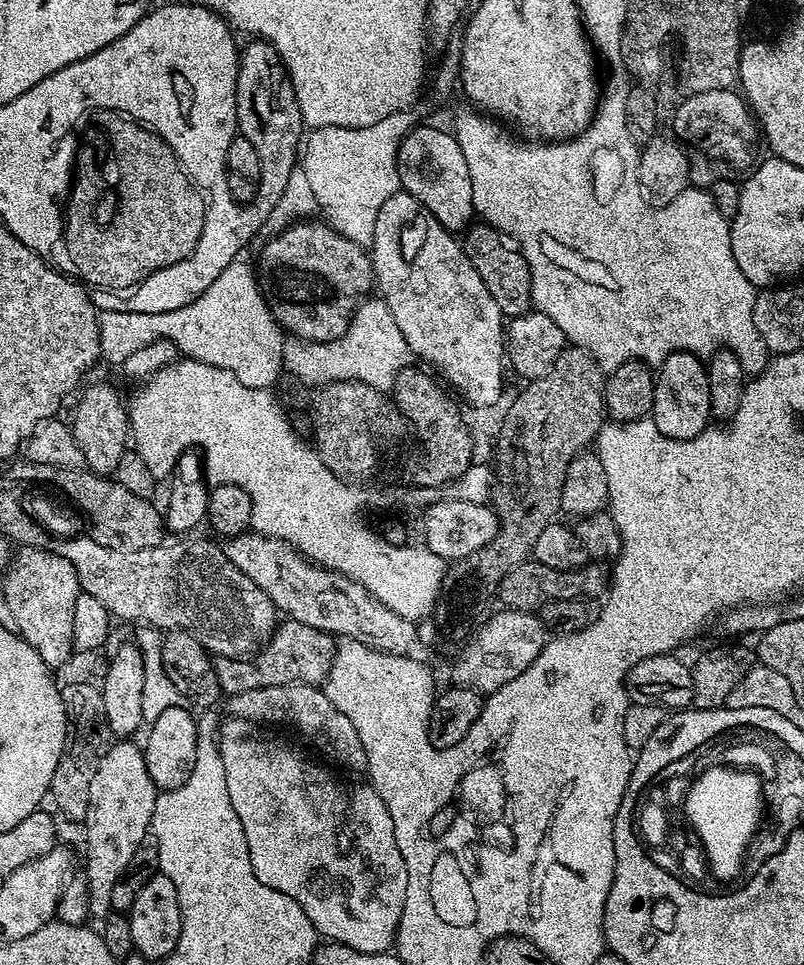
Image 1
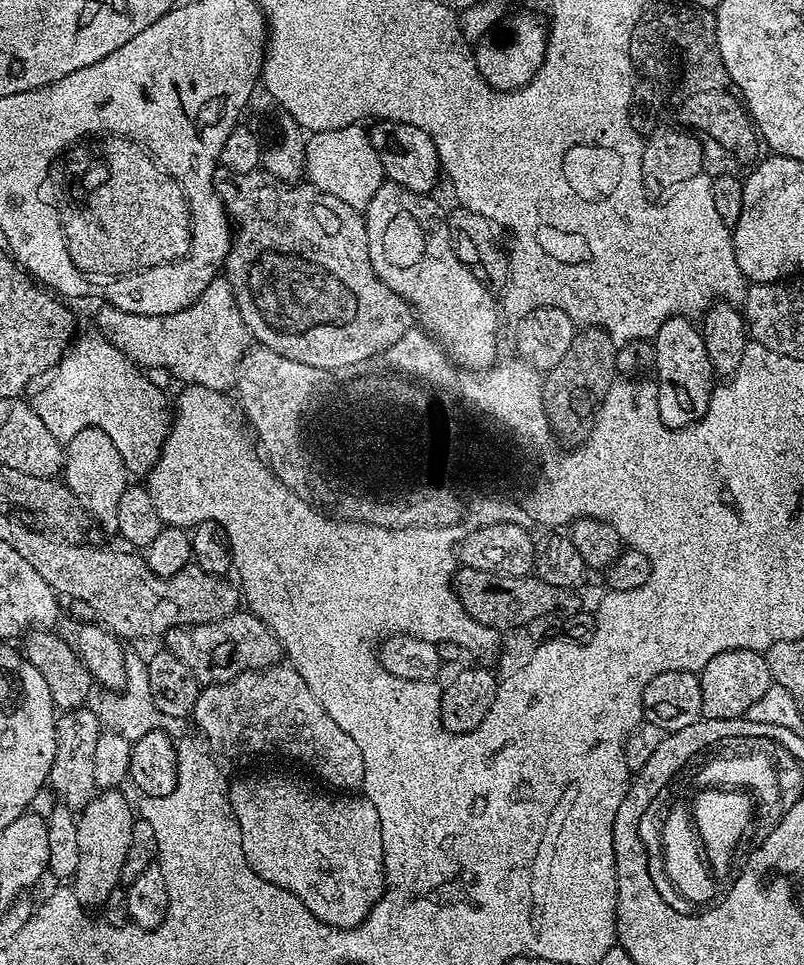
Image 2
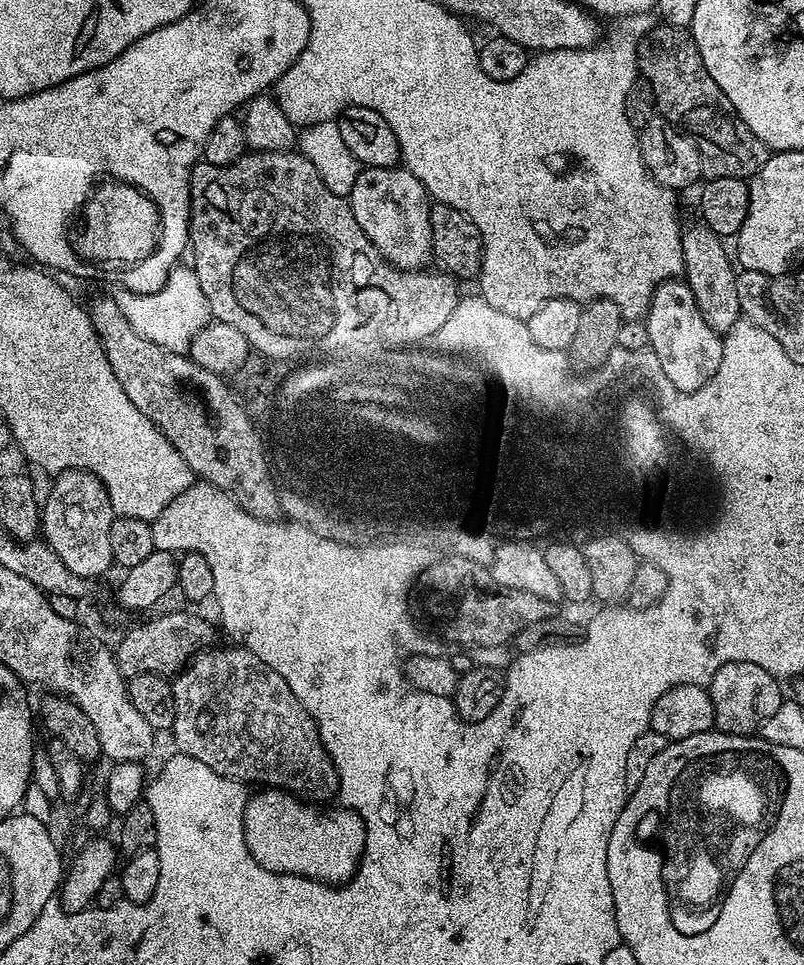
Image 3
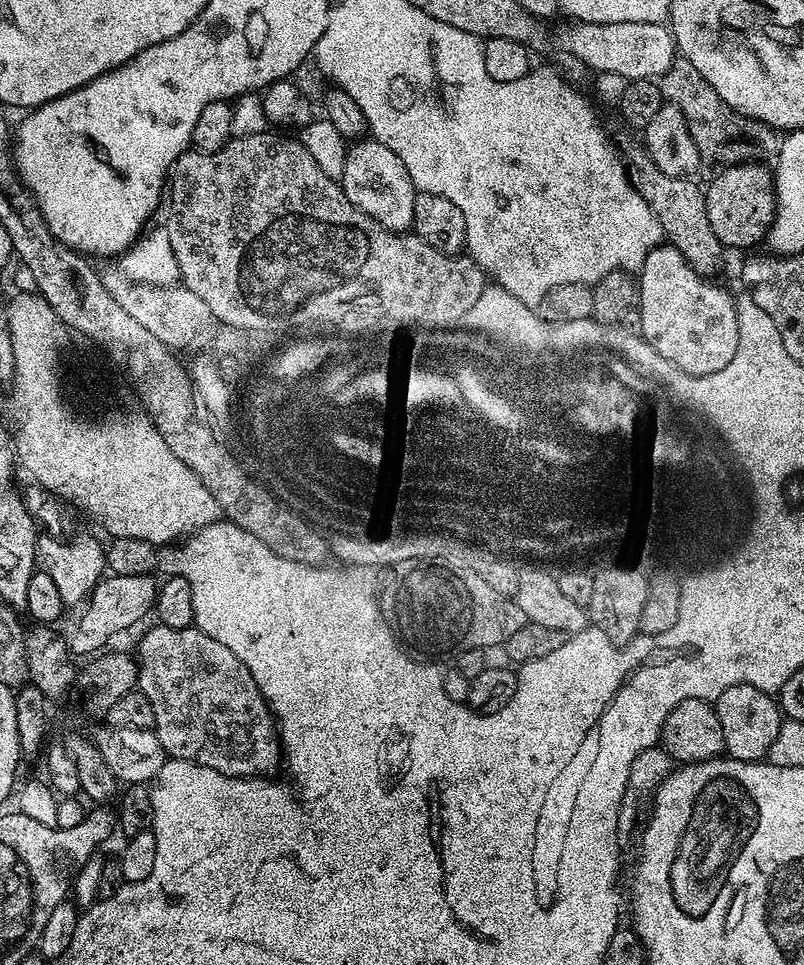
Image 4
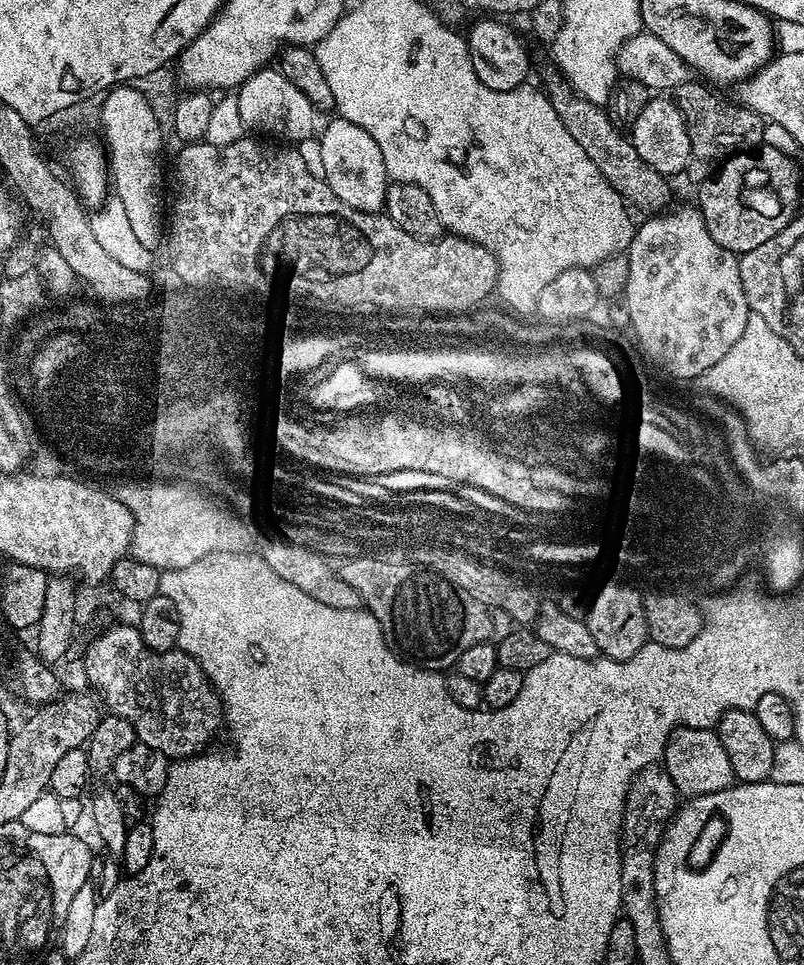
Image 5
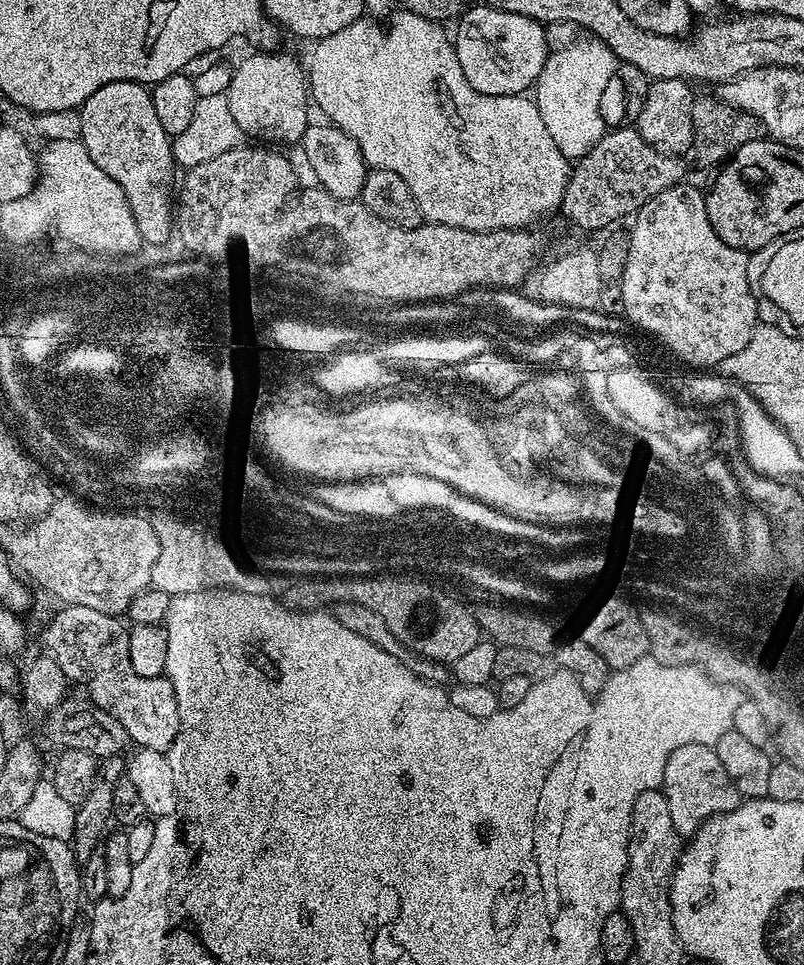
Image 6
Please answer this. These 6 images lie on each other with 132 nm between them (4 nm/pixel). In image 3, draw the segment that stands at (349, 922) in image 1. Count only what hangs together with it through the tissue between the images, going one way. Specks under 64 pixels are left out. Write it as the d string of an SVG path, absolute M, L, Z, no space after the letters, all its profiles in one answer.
M264 788L249 795L248 805L244 811L244 841L258 866L271 872L285 872L295 876L305 876L323 884L347 884L360 867L360 859L364 857L366 830L362 818L349 808L335 806L317 806L305 802L291 792L283 792L281 788Z

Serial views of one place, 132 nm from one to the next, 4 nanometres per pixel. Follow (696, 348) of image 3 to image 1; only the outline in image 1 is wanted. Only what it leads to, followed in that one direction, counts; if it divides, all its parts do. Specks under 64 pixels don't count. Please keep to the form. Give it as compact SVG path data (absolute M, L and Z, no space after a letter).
M672 352L655 373L650 419L662 434L666 434L666 438L689 440L709 427L711 416L710 382L705 361L693 352Z

